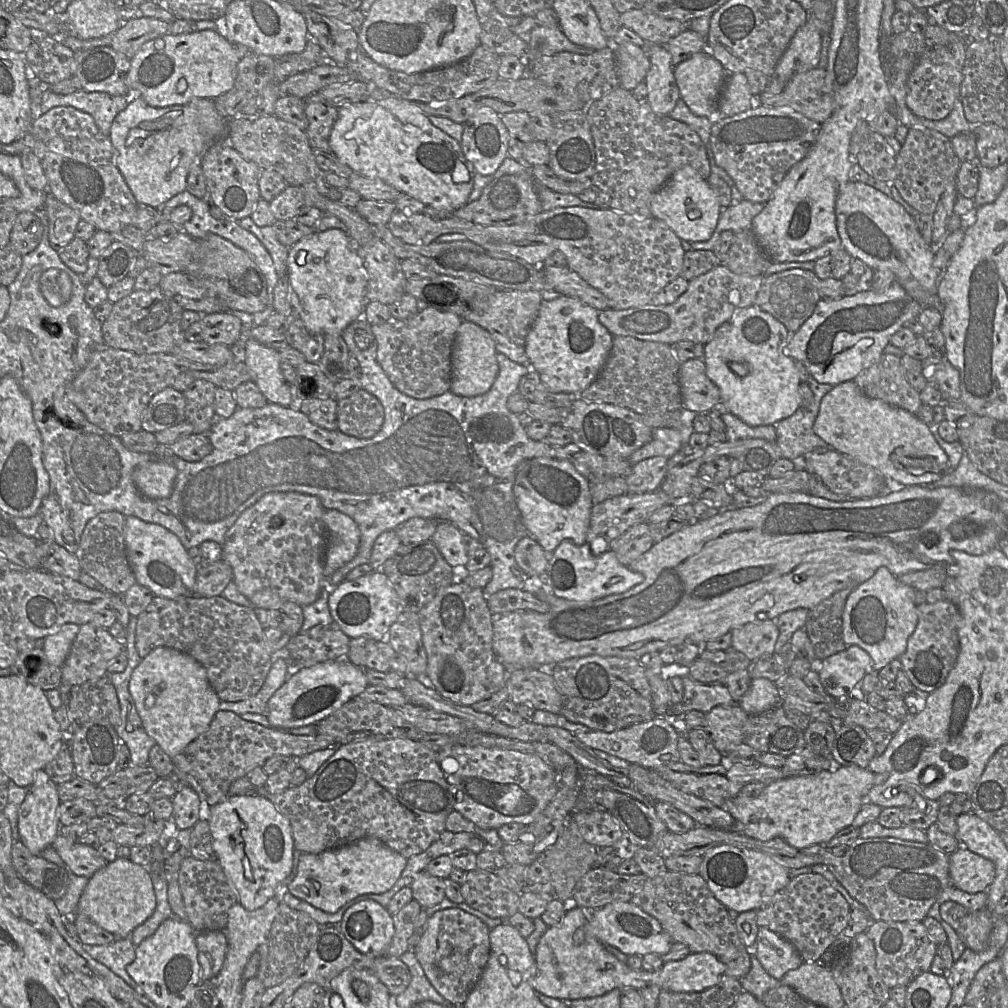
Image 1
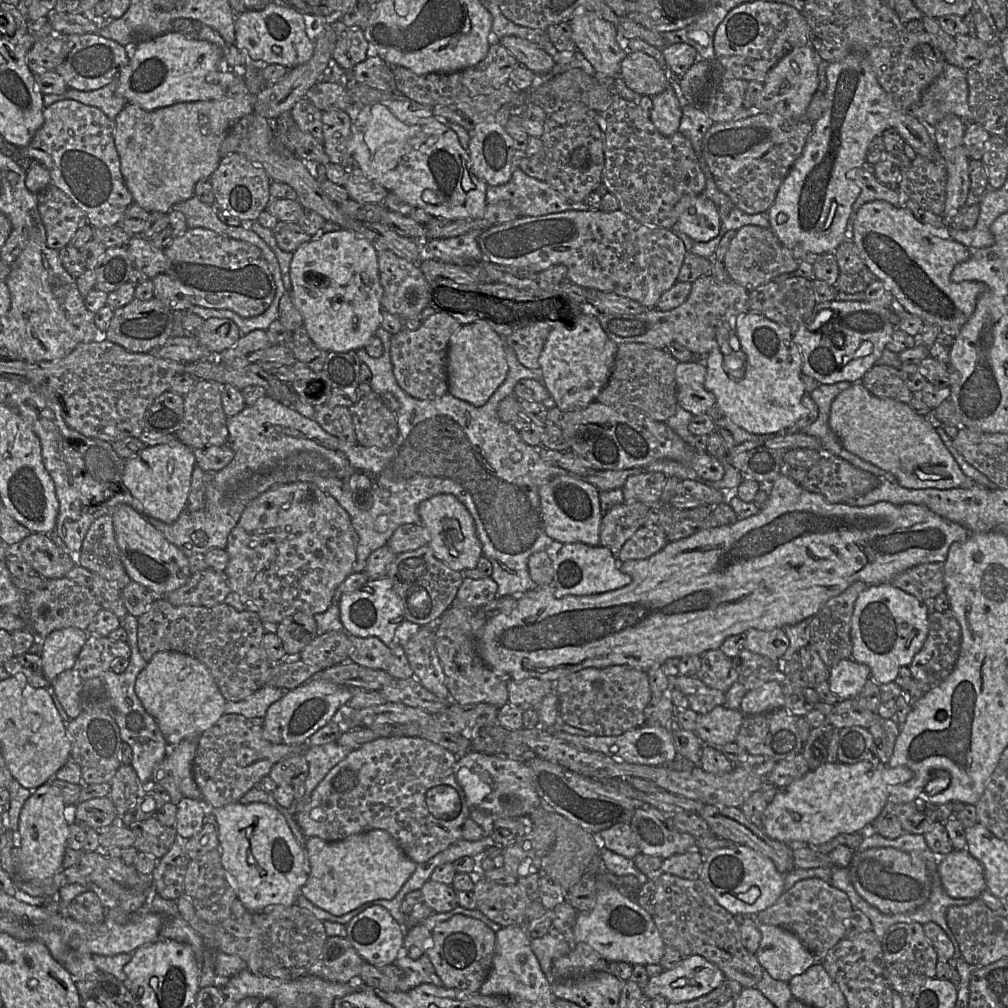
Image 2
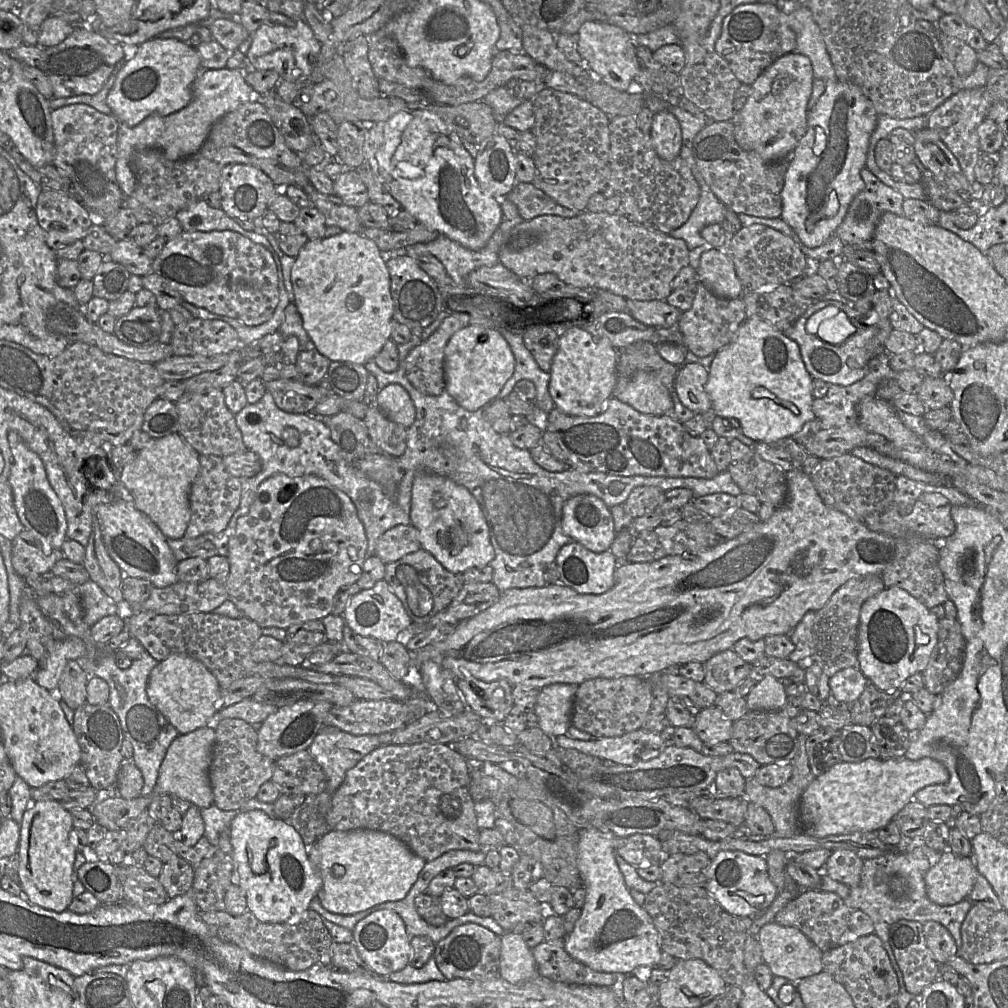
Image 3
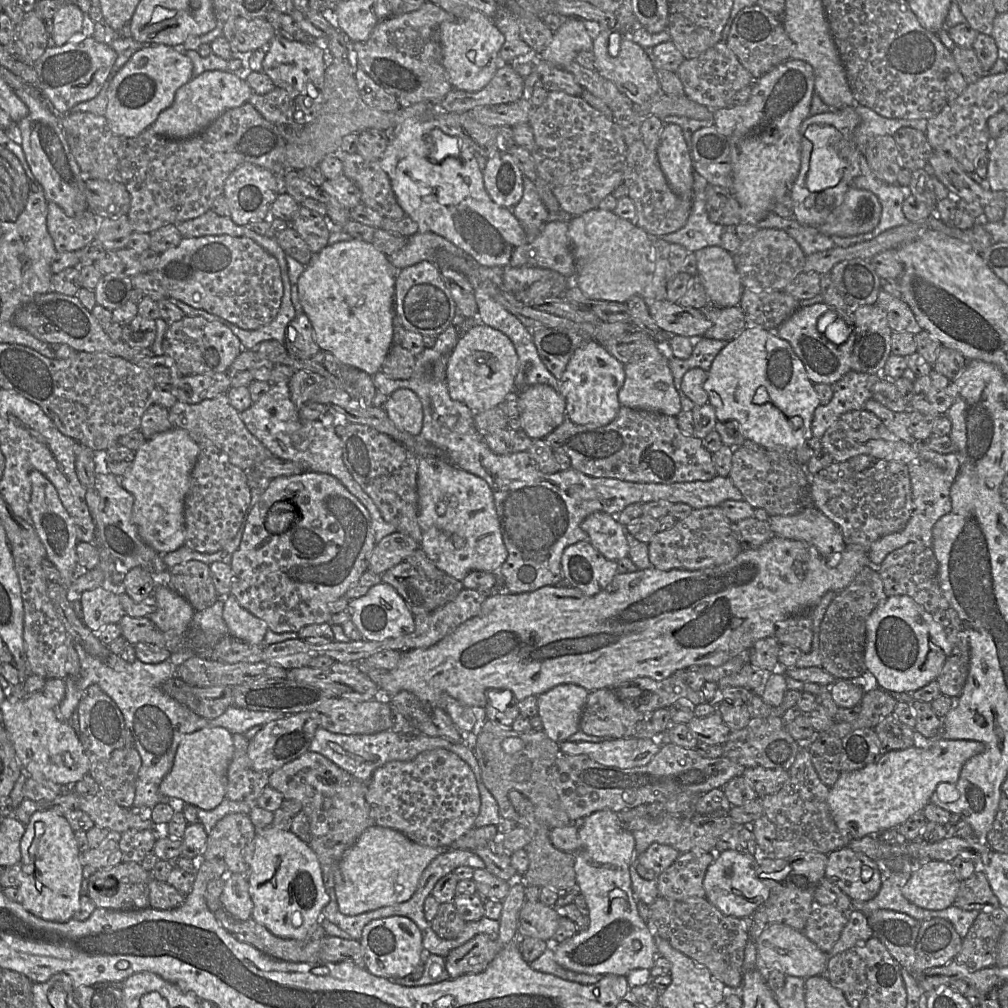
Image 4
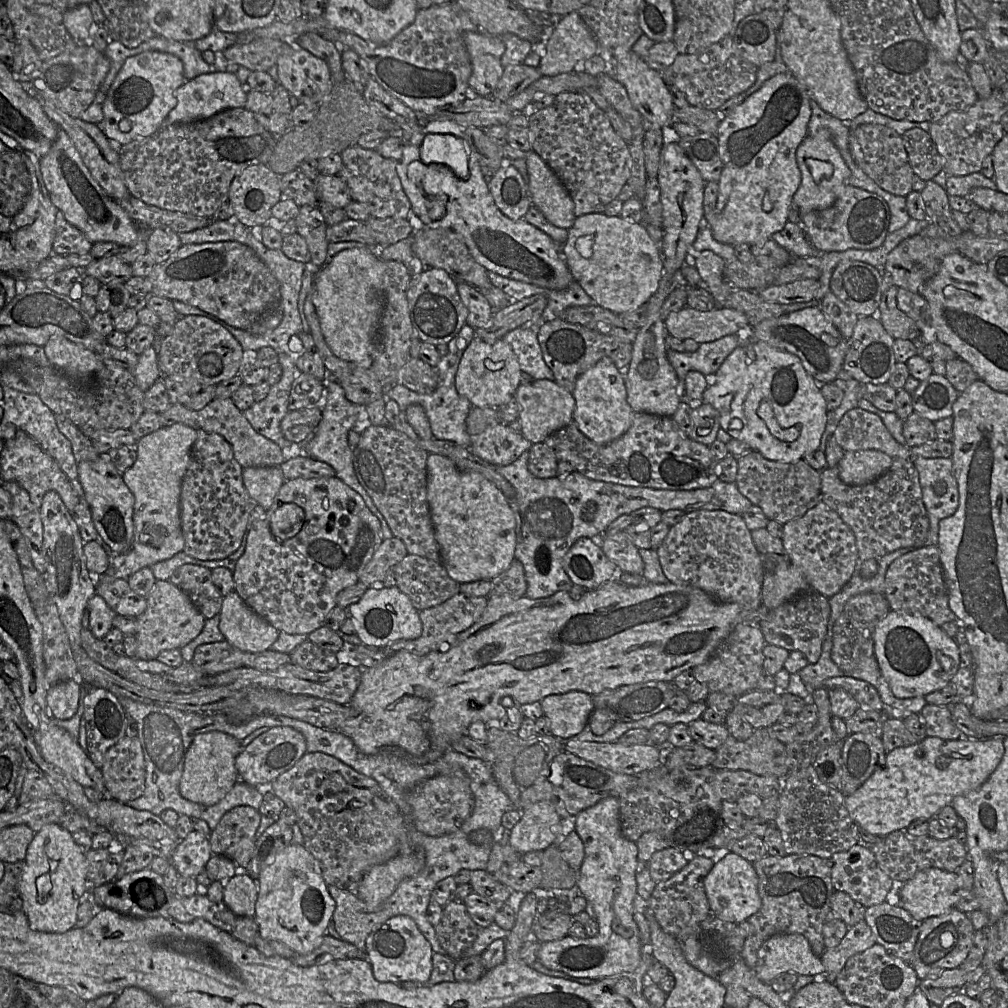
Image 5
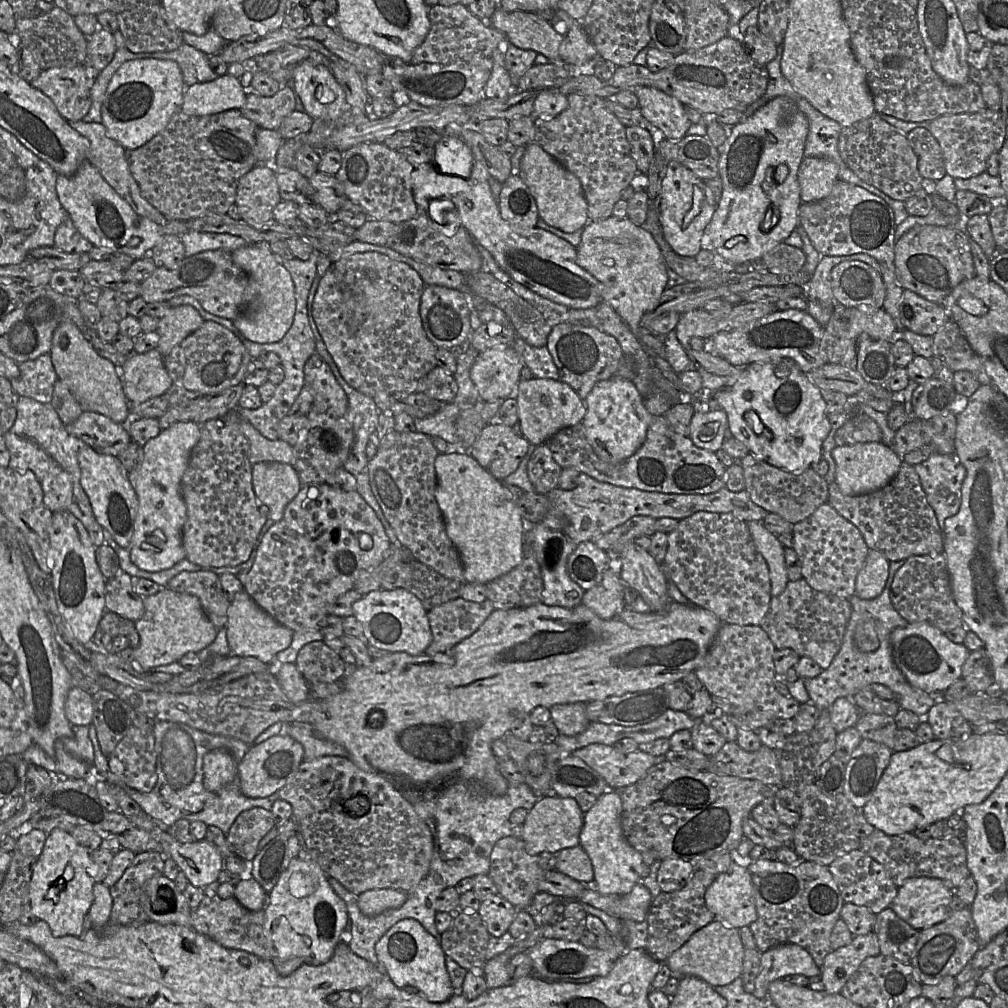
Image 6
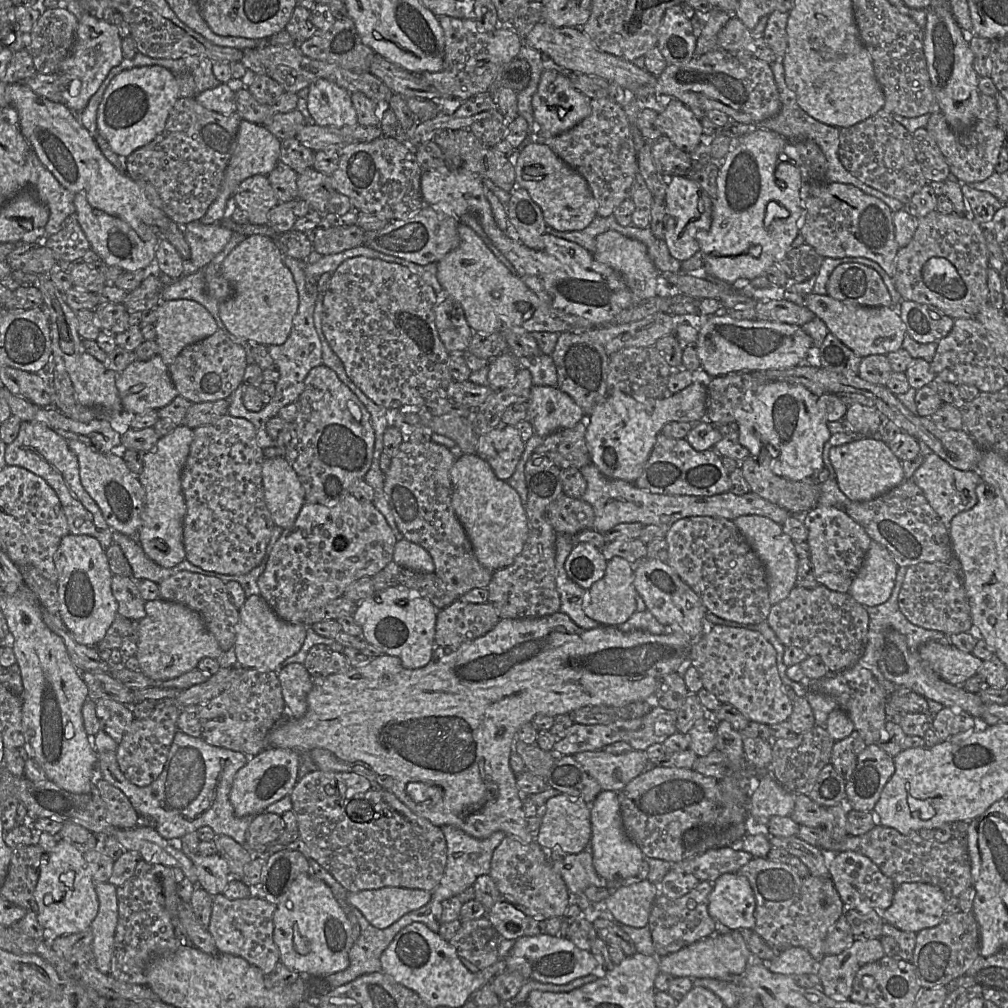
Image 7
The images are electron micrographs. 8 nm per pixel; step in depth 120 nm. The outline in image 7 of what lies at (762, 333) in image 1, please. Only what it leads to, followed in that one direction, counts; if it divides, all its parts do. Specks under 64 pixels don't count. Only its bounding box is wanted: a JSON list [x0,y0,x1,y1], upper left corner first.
[734,381,831,481]

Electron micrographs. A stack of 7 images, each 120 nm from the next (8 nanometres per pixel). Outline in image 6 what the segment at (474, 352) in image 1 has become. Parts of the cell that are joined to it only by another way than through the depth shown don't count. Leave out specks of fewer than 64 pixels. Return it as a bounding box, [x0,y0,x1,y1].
[470,345,525,402]

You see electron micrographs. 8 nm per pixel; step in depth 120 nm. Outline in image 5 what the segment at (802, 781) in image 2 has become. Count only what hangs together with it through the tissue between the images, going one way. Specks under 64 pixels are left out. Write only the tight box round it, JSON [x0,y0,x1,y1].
[845,736,1003,837]

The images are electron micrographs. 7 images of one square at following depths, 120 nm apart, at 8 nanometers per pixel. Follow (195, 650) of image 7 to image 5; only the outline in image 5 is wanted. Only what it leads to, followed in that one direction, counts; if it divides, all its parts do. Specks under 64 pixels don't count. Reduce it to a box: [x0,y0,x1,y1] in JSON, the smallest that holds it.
[133,580,205,660]

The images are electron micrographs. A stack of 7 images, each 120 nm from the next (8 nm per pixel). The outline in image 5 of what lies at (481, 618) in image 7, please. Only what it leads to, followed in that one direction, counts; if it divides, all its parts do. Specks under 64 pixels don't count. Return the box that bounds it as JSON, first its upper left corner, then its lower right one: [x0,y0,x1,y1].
[385,592,488,655]

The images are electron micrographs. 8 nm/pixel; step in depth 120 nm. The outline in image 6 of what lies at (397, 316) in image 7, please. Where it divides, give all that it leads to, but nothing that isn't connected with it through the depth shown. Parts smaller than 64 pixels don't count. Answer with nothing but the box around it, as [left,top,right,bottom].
[307,252,437,397]

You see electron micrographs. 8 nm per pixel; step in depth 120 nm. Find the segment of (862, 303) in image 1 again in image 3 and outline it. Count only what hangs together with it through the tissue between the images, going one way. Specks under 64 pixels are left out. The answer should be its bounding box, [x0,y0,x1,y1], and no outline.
[785,300,878,386]

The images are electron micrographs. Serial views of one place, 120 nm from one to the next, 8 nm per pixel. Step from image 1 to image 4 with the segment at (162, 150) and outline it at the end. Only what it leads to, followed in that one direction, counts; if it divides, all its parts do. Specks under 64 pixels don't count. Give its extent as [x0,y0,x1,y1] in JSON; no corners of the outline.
[149,71,252,139]

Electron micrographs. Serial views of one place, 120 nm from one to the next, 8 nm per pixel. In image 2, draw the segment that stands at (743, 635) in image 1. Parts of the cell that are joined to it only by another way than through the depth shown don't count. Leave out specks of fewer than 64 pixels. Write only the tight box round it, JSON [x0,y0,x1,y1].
[744,628,789,661]

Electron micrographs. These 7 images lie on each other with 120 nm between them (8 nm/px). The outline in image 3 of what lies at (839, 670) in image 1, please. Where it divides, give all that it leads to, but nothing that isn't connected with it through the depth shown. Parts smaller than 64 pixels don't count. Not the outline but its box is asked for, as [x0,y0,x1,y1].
[829,667,868,704]

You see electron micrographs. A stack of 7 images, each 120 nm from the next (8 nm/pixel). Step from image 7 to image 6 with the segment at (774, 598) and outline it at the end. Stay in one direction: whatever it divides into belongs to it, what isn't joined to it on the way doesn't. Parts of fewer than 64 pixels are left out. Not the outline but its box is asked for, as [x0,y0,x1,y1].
[747,521,789,597]

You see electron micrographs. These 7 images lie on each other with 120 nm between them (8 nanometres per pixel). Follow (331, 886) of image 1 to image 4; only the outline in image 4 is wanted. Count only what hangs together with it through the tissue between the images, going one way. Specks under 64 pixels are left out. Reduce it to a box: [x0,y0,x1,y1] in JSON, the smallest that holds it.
[335,826,448,916]

